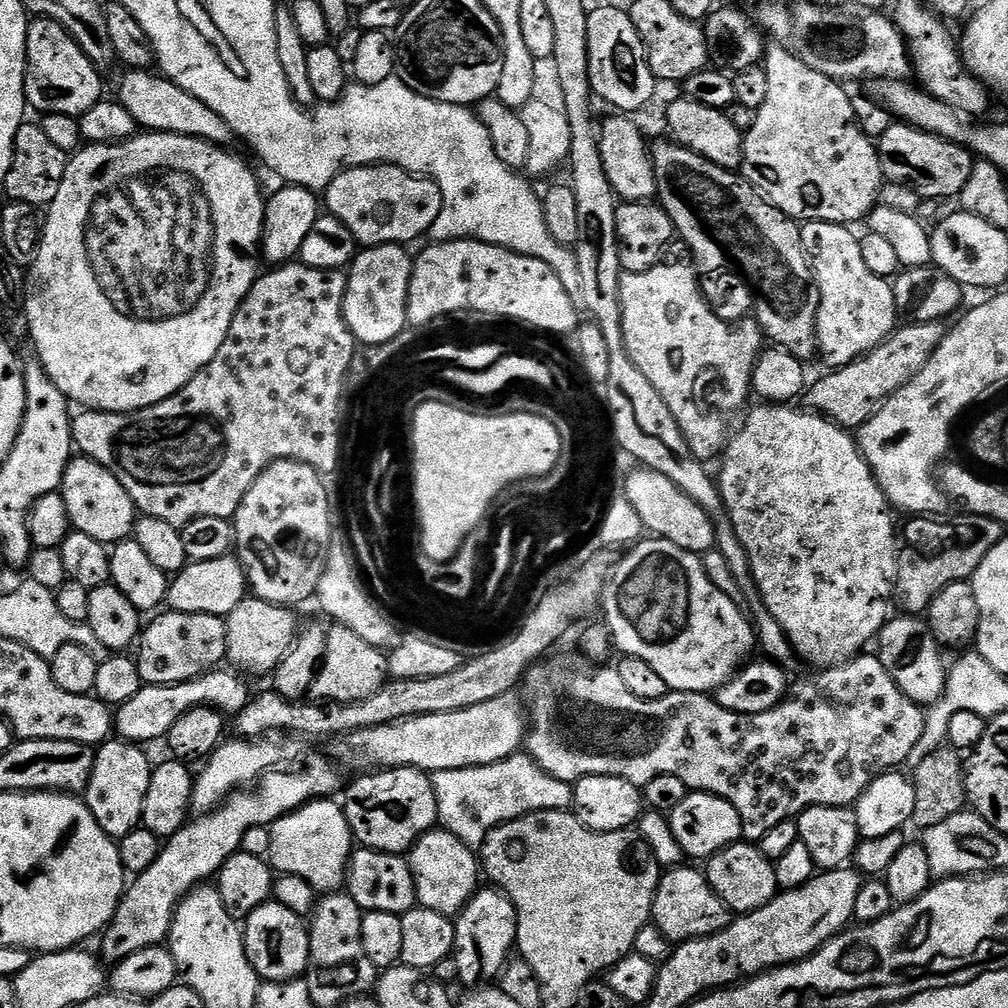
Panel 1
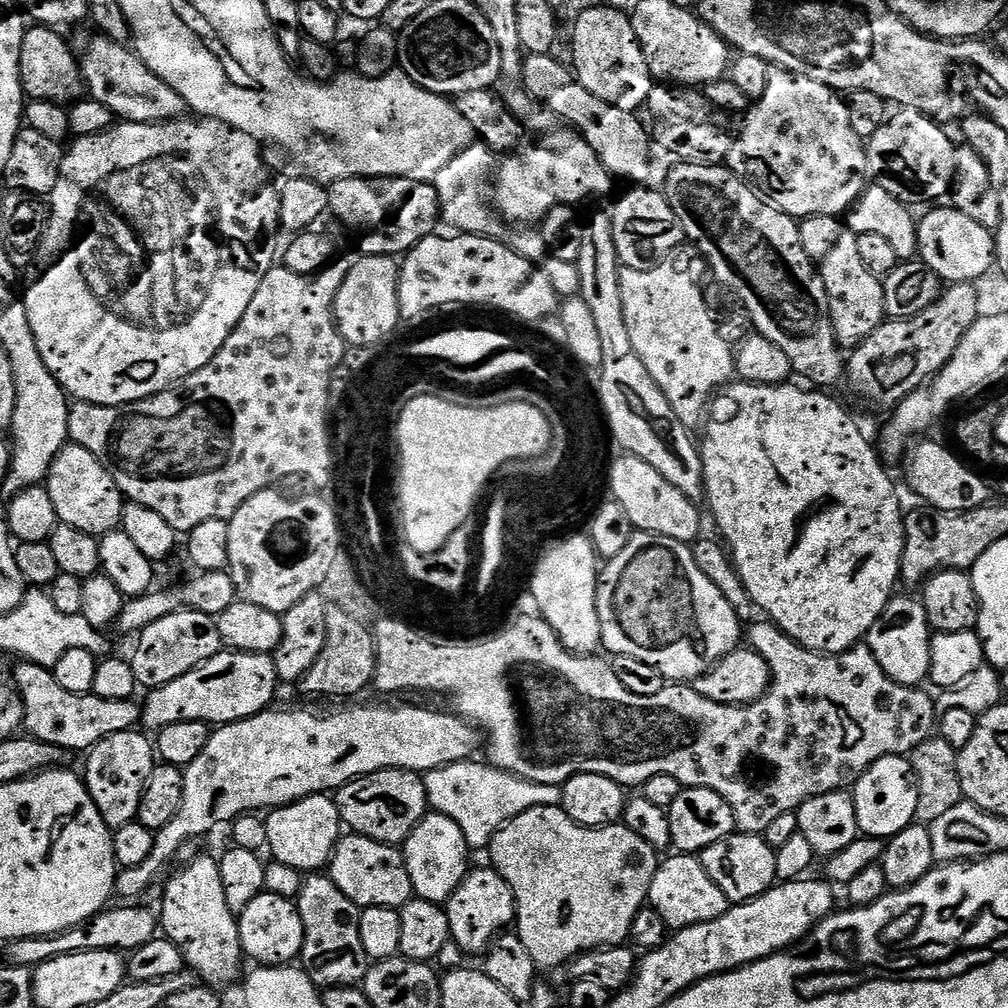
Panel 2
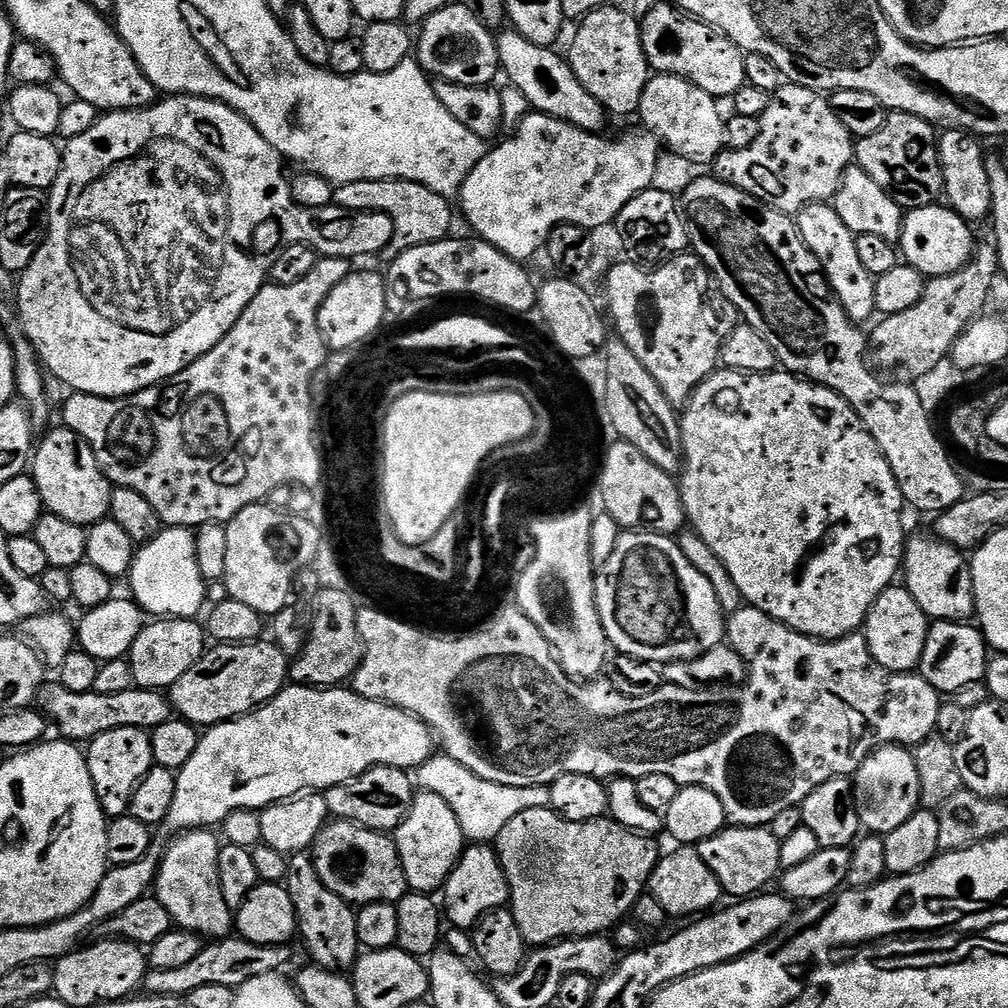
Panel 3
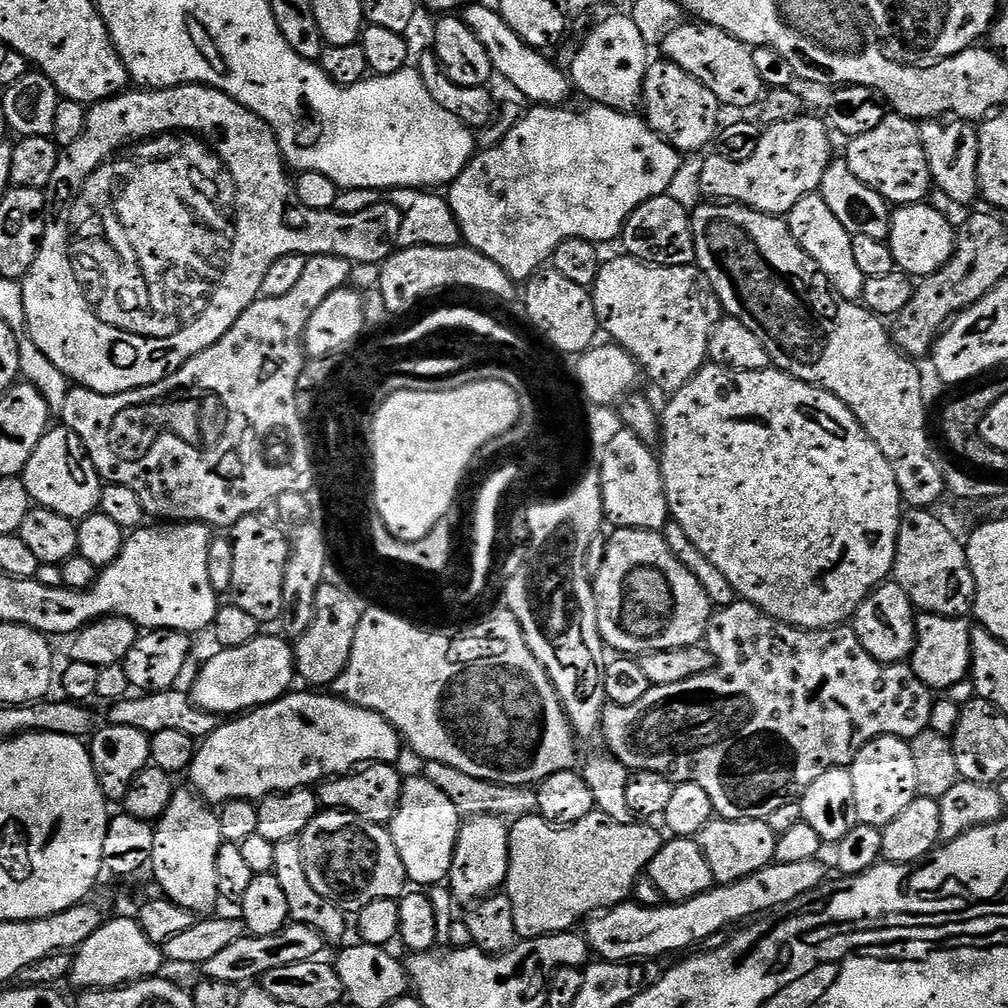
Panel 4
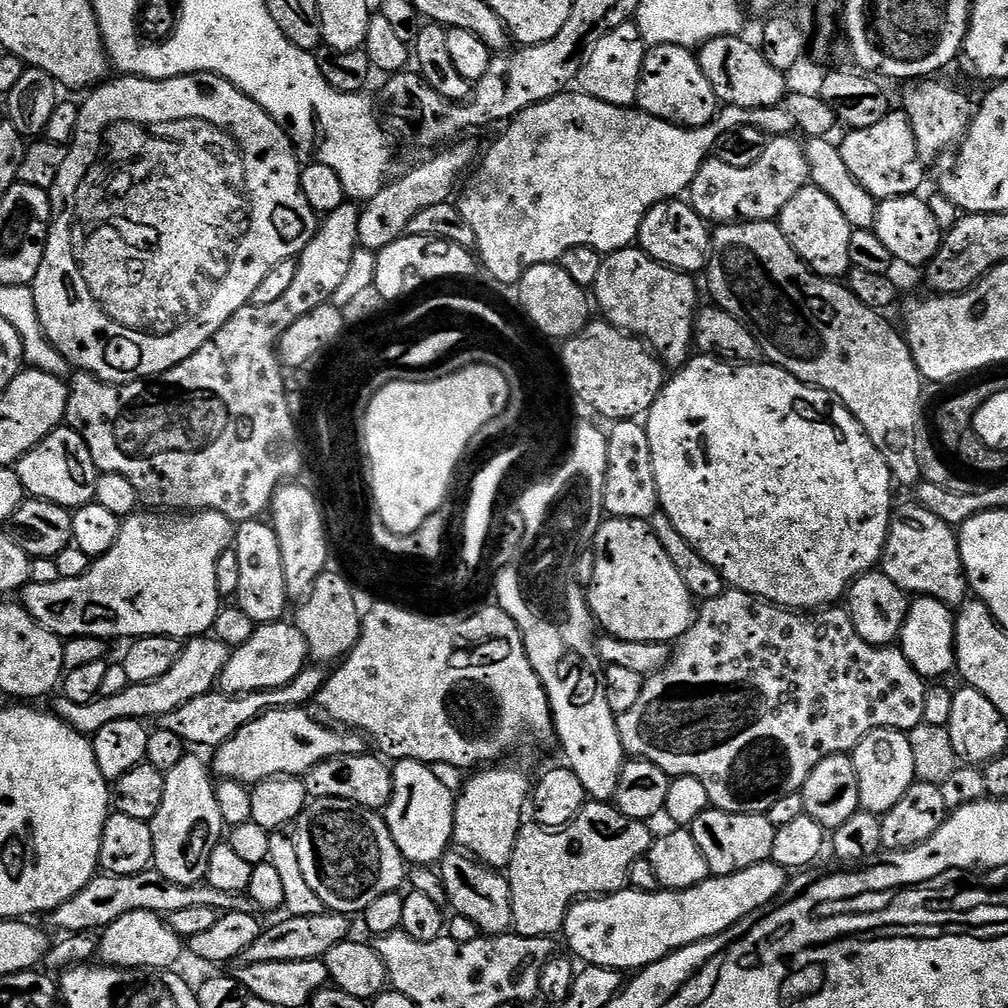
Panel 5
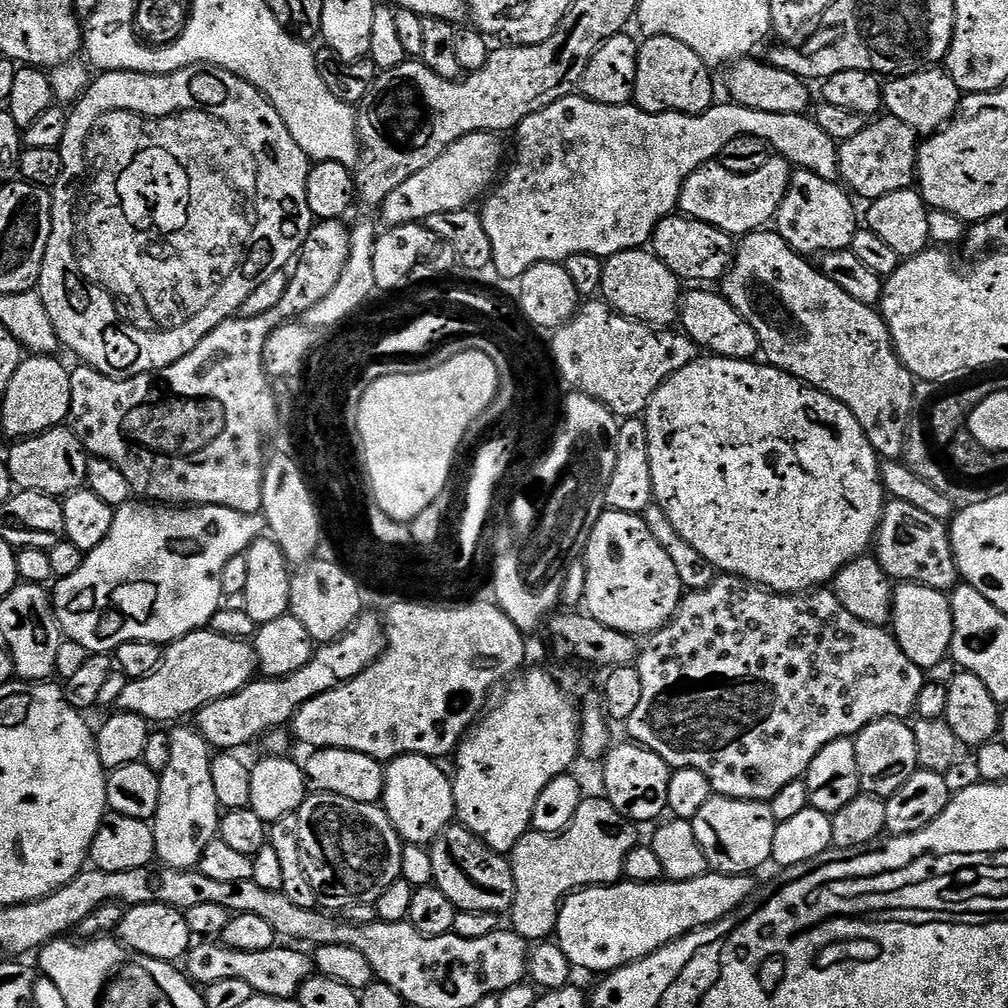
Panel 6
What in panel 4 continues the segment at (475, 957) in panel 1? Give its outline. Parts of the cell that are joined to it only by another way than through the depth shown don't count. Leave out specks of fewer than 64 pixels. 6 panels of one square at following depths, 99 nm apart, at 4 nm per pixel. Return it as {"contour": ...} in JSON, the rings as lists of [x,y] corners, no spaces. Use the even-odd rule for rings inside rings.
{"contour":[[[476,814],[468,819],[461,823],[454,850],[454,862],[450,866],[446,881],[455,903],[460,906],[472,906],[499,893],[508,883],[510,866],[509,821],[500,814]]]}

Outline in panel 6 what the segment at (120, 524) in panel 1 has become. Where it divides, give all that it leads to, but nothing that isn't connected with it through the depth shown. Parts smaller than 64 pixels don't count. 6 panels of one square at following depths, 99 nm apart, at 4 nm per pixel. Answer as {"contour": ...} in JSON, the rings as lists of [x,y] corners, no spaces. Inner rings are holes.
{"contour":[[[71,427],[52,428],[48,432],[39,432],[37,436],[29,436],[13,444],[16,445],[9,450],[6,463],[12,475],[12,483],[17,489],[44,492],[47,496],[63,498],[87,485],[90,457]]]}

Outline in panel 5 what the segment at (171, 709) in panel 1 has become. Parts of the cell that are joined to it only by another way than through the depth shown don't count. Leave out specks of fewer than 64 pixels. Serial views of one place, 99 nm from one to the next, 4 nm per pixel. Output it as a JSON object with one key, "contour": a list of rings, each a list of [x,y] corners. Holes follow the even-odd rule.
{"contour":[[[295,623],[261,624],[254,630],[250,642],[231,649],[224,673],[220,676],[218,688],[229,696],[281,688],[289,684],[309,663],[309,660],[306,638],[302,638]]]}

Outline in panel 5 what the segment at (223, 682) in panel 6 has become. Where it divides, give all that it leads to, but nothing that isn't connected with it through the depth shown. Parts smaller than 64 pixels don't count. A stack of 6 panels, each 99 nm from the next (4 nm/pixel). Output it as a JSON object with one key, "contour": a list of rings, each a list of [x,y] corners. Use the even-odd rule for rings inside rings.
{"contour":[[[211,634],[194,636],[181,647],[178,662],[174,662],[174,666],[170,666],[170,670],[166,670],[162,678],[154,678],[154,682],[129,684],[118,694],[99,695],[90,702],[70,702],[70,698],[60,694],[55,697],[57,700],[50,704],[50,708],[71,728],[89,738],[95,736],[96,732],[102,730],[102,726],[106,726],[109,722],[119,720],[149,722],[148,720],[152,719],[155,721],[173,712],[190,698],[198,698],[202,694],[213,691],[219,685],[229,655],[230,649],[215,636]]]}

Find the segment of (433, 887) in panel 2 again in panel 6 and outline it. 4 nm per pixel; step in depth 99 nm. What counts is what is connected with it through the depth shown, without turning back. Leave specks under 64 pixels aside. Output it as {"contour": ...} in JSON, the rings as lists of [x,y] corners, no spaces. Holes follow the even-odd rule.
{"contour":[[[397,756],[396,759],[387,761],[384,770],[382,807],[405,845],[431,845],[436,836],[445,832],[453,823],[456,803],[452,793],[452,781],[449,773],[444,773],[436,764],[439,763],[431,756]]]}

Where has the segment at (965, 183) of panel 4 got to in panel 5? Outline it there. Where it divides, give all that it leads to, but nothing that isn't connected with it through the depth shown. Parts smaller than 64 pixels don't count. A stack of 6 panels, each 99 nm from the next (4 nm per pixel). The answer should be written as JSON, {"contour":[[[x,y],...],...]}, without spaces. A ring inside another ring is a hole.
{"contour":[[[924,78],[919,82],[909,83],[905,87],[908,89],[904,92],[902,104],[902,110],[908,115],[908,121],[914,130],[918,154],[925,162],[938,159],[943,152],[951,153],[953,149],[963,144],[974,115],[974,100],[972,104],[966,93],[959,92],[948,84],[939,84],[938,81],[936,78]]]}

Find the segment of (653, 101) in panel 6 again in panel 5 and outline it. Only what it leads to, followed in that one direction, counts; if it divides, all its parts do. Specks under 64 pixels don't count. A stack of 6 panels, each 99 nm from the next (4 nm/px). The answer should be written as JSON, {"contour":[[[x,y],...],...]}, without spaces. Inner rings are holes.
{"contour":[[[669,44],[657,48],[649,47],[645,51],[636,104],[639,111],[683,128],[706,126],[718,111],[714,86],[706,82],[706,74],[697,53],[690,48]]]}

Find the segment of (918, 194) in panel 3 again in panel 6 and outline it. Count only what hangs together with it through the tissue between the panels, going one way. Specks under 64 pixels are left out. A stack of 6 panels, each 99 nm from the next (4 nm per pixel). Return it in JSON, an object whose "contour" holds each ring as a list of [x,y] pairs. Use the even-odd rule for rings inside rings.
{"contour":[[[887,114],[881,115],[868,123],[862,134],[854,134],[854,138],[843,141],[839,149],[840,180],[857,197],[865,196],[865,201],[871,202],[886,194],[913,187],[916,180],[918,137],[914,130],[910,130],[910,126],[906,126],[906,122],[898,122],[898,118]]]}

